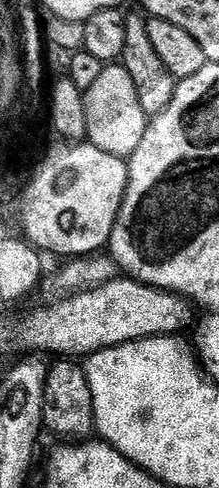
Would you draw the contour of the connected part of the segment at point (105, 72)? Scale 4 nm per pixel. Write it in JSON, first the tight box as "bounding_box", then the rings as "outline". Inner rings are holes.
{"bounding_box":[84,64,148,159],"outline":[[[121,64],[107,65],[100,72],[100,76],[96,76],[94,83],[85,90],[84,97],[87,116],[86,138],[96,148],[100,148],[112,156],[129,159],[130,154],[136,152],[140,140],[144,140],[144,132],[148,125],[148,116],[144,112],[144,108],[140,108],[140,96],[136,96],[136,84],[132,84],[132,76],[128,76],[128,72]]]}

